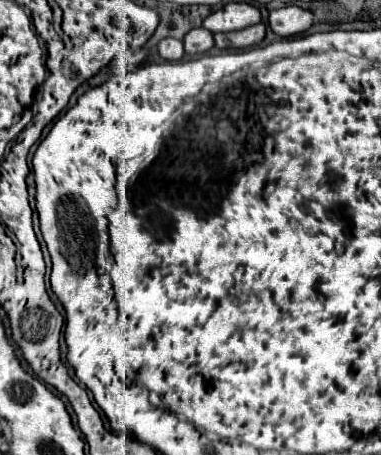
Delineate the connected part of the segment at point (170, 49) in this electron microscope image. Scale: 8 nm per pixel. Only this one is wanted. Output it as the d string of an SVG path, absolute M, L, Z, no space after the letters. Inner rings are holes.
M165 38L159 42L159 56L163 60L169 60L169 62L179 62L183 58L185 50L183 50L183 42L181 40L175 40L175 38Z

